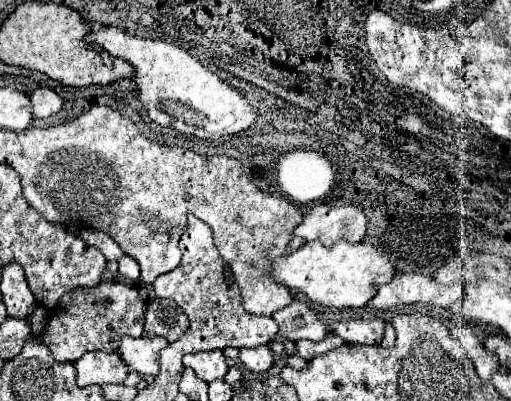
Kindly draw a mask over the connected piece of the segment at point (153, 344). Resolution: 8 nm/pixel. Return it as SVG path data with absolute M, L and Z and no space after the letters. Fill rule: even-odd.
M142 335L140 339L122 337L118 353L130 371L156 377L160 371L158 369L158 351L166 343L168 341L164 337L146 337L146 335Z

